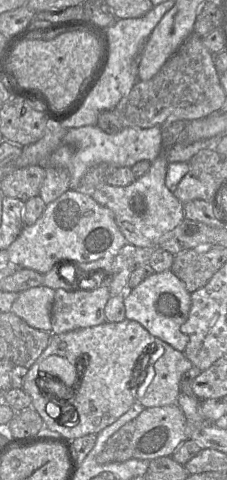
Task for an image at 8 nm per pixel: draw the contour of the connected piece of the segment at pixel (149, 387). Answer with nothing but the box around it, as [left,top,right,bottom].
[136,337,193,408]

